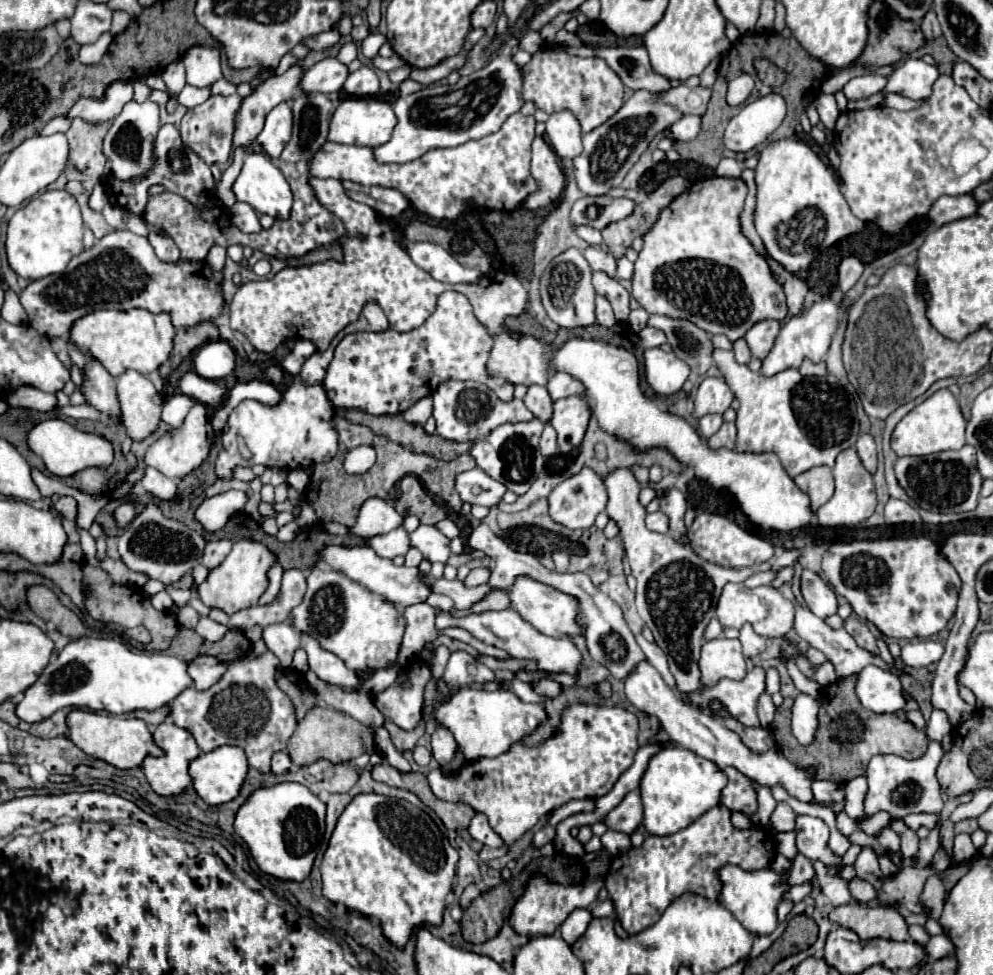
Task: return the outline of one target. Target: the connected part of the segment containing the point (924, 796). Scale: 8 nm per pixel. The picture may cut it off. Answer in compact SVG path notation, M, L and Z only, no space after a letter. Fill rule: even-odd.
M931 742L925 756L917 760L905 760L901 756L873 756L867 766L867 782L869 782L869 792L865 798L867 816L877 814L881 810L897 818L909 816L913 812L941 814L943 800L941 800L941 786L937 782L935 770L943 754L945 752L941 742Z

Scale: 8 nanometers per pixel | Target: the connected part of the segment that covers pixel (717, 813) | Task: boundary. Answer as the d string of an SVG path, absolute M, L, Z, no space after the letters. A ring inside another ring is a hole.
M717 804L715 808L705 812L701 818L697 818L693 824L689 824L687 828L677 832L675 842L671 836L647 836L639 848L631 848L629 852L613 858L609 872L605 876L605 886L609 890L609 896L615 904L615 914L619 918L621 926L625 928L625 932L637 934L637 932L645 930L647 926L655 924L661 918L661 914L665 912L665 908L685 892L695 892L709 900L717 900L719 888L721 888L719 880L717 880L717 870L725 864L739 864L745 870L767 868L771 864L771 860L775 858L773 832L769 828L765 832L765 828L759 824L755 824L751 828L747 828L747 830L735 828L731 824L731 810L725 808L723 804Z

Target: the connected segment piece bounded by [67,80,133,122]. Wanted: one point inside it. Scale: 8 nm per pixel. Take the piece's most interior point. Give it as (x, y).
(119, 93)

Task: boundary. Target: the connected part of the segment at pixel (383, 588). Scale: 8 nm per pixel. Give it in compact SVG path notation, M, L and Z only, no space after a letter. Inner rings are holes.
M327 546L323 552L319 552L319 560L329 564L337 572L345 572L351 580L363 584L371 592L383 596L385 600L389 600L389 602L393 602L397 606L421 604L421 602L427 602L427 598L431 596L431 588L427 584L427 574L423 574L419 568L395 566L393 560L377 556L371 546L359 546L359 548Z

